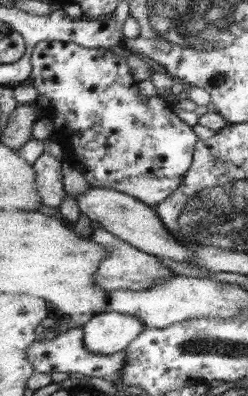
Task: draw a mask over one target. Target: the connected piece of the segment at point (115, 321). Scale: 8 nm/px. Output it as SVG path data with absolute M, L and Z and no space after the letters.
M114 311L95 314L82 327L84 349L96 355L114 355L125 351L144 328L146 325L134 315Z

